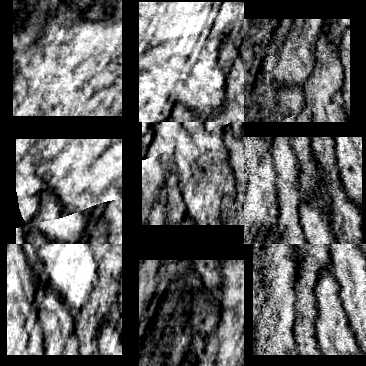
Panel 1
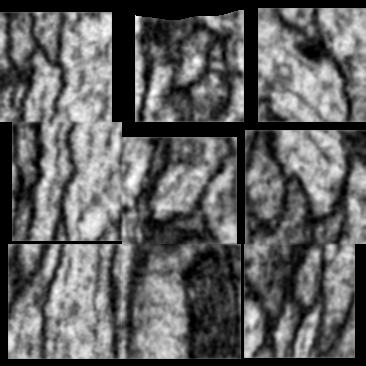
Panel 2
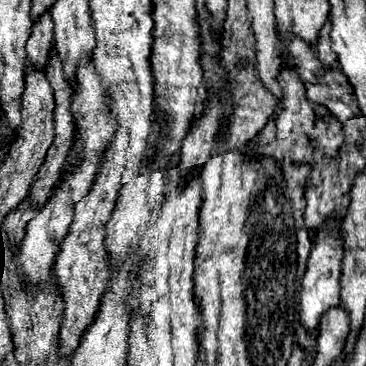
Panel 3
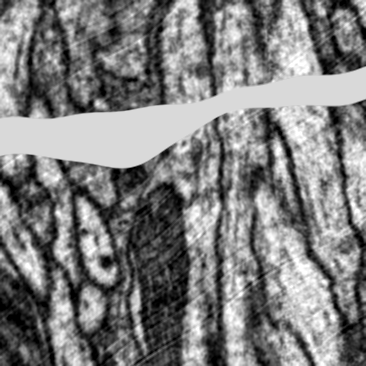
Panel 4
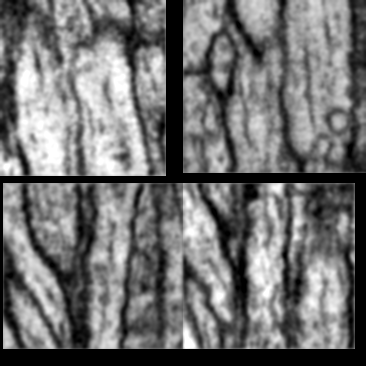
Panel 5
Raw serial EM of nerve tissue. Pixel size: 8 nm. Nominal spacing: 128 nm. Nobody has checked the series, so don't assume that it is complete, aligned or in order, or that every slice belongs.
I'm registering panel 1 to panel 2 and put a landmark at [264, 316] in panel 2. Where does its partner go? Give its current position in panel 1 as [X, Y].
[86, 306]

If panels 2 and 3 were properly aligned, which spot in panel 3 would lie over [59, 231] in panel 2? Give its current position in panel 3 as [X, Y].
[98, 210]

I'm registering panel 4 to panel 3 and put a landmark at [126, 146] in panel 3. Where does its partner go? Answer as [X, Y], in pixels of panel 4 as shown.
[279, 141]

